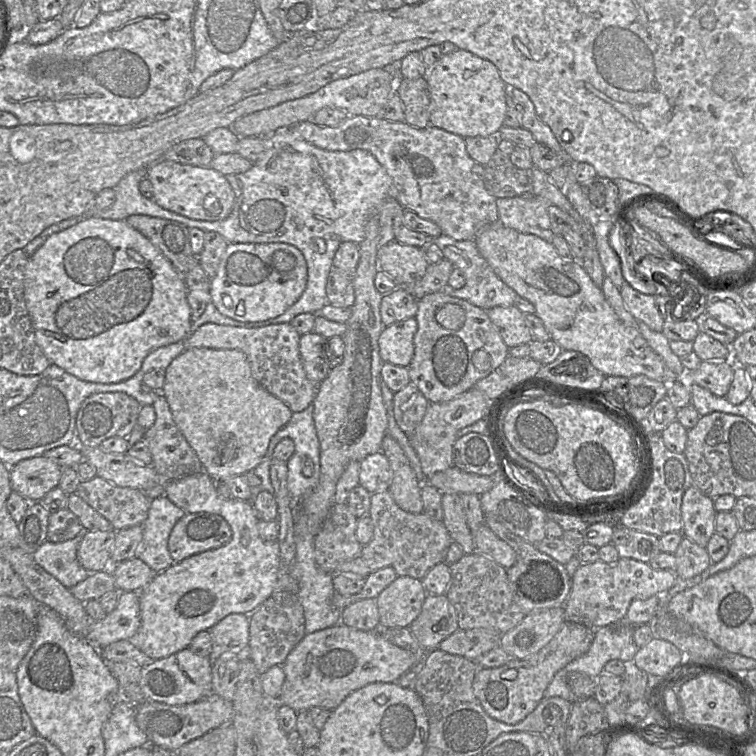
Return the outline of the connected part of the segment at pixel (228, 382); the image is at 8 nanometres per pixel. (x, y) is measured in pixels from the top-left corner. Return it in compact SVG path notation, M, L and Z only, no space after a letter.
M185 349L166 368L160 392L167 400L174 422L197 454L202 469L214 481L243 475L254 469L266 456L271 437L288 423L293 414L286 403L255 380L247 356L237 349Z

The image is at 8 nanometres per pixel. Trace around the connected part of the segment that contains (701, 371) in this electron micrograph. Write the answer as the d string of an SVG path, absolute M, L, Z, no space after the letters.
M702 361L693 372L686 372L685 380L706 388L718 397L725 397L733 380L735 362Z

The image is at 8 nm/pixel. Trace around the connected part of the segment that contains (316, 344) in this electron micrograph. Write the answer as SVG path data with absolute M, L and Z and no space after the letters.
M315 331L301 335L299 342L300 358L307 378L319 385L328 375L331 362L325 345L326 338Z

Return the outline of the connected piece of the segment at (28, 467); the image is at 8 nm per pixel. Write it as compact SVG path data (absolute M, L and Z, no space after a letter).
M46 456L21 460L10 467L11 488L29 502L41 501L47 492L59 485L62 468L57 462Z

